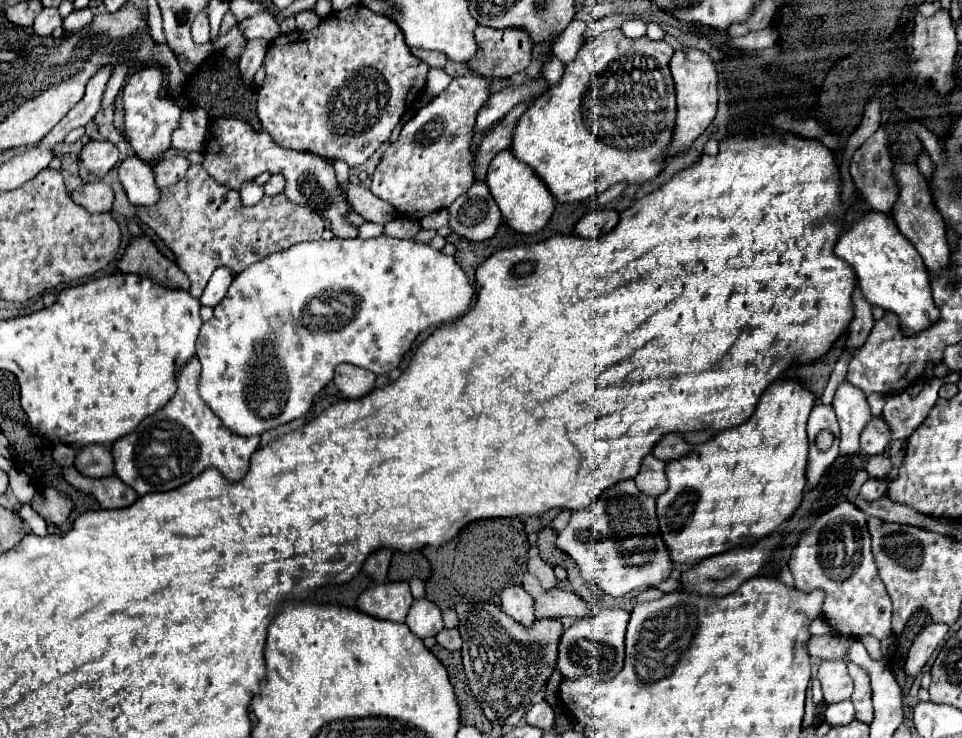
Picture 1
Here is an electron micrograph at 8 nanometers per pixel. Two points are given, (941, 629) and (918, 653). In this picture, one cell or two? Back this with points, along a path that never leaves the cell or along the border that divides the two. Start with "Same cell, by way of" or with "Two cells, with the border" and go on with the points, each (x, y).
Same cell, by way of (928, 640)

